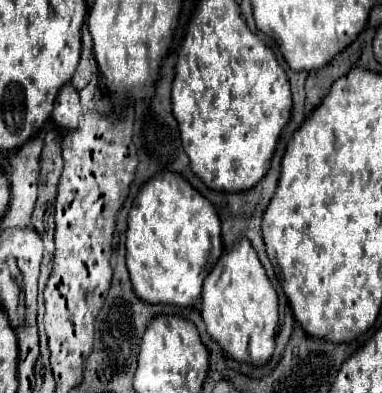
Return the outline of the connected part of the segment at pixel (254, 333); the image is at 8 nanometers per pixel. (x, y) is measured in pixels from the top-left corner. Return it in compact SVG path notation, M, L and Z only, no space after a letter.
M239 240L219 258L205 278L201 296L201 316L209 336L237 362L263 366L275 350L275 330L279 322L277 294L261 266L249 240Z

